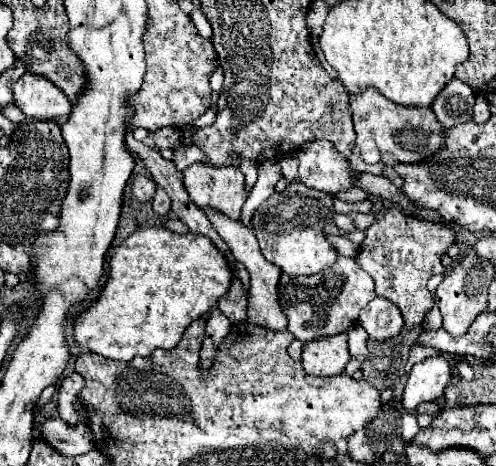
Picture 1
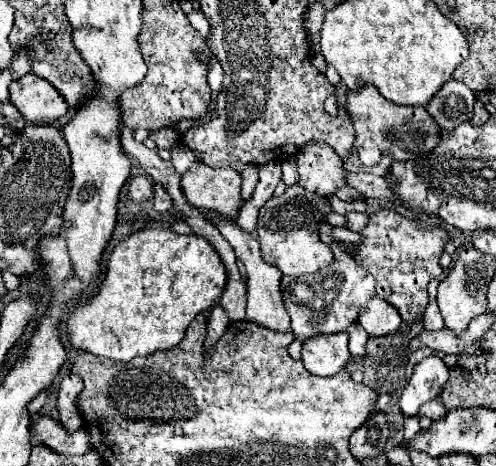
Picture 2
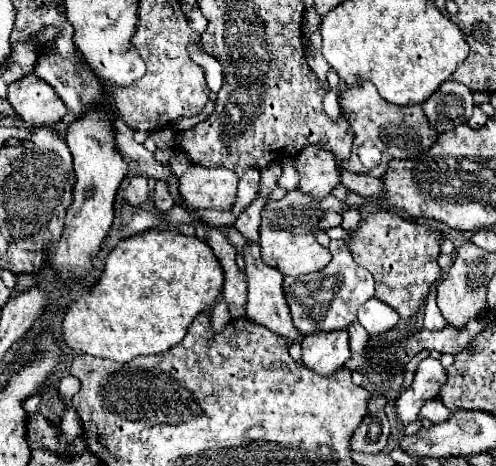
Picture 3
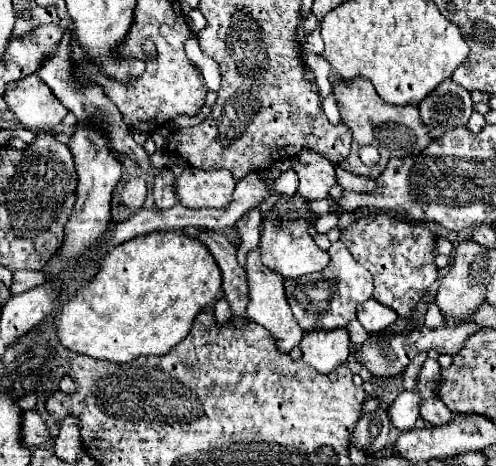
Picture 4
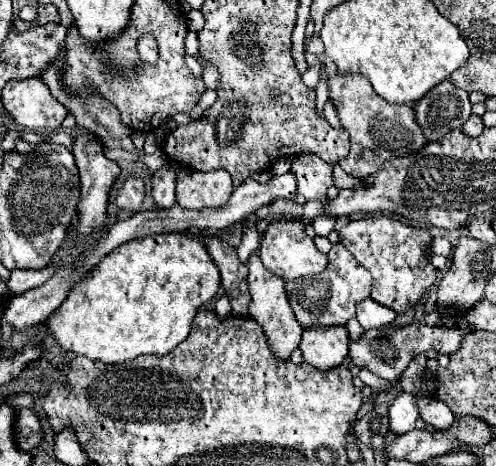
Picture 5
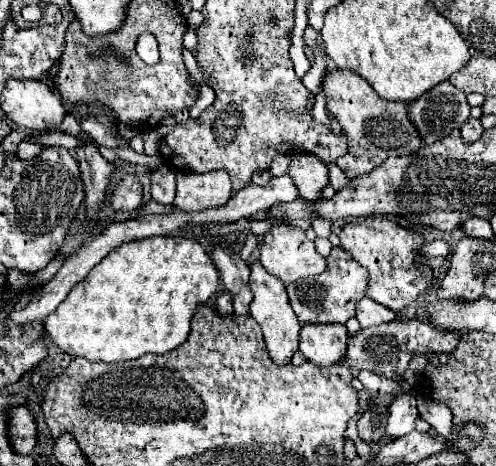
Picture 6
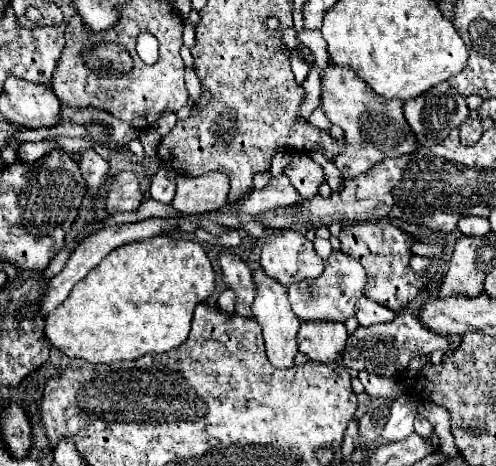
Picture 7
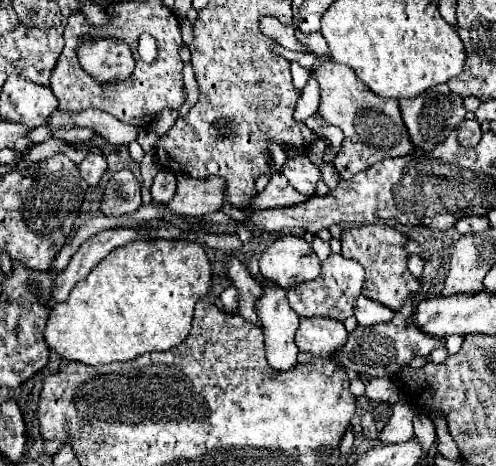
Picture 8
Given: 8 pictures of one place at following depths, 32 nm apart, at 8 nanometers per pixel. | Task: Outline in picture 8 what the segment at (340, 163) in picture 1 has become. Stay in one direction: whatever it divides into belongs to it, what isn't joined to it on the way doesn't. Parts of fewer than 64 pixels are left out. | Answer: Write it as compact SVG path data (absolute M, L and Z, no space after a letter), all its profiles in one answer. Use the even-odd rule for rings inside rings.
M306 154L302 156L294 156L288 158L284 164L282 174L290 180L290 184L306 196L312 196L316 192L316 184L318 180L322 180L322 172L316 164L310 162L310 158Z

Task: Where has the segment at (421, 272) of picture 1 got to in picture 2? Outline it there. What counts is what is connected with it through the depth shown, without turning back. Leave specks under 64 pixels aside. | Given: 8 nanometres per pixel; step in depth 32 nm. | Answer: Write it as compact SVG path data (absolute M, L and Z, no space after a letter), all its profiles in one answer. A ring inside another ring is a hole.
M384 208L370 214L370 222L362 230L362 242L356 246L354 260L374 276L376 294L390 302L406 324L414 324L424 316L424 310L430 304L426 290L428 282L444 272L438 260L448 242L450 236L444 228L422 224L404 218L396 210Z

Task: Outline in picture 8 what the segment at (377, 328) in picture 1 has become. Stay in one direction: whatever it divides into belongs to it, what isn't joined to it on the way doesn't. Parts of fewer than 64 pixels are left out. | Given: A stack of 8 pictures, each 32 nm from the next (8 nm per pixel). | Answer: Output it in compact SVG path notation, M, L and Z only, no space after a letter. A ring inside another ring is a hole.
M360 296L356 300L354 312L360 326L374 326L374 324L388 322L394 318L394 310L384 308L384 304L376 304L374 300L368 300L366 296Z

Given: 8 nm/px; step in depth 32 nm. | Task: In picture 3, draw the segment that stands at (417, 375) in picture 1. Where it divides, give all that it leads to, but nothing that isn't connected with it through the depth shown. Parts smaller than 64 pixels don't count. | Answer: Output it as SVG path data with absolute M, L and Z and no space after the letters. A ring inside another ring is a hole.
M428 356L426 360L422 360L418 364L418 370L414 374L412 384L400 394L398 402L396 402L396 416L402 424L408 424L412 420L418 418L420 406L430 400L436 398L444 380L446 380L446 368L442 366L440 360Z

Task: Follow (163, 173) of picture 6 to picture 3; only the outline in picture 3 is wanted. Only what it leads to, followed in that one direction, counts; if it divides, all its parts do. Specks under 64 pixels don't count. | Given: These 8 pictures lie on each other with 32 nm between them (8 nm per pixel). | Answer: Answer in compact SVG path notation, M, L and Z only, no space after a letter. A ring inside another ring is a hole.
M156 182L152 198L154 198L154 206L156 206L156 210L160 210L160 212L168 212L168 208L174 206L174 198L172 198L172 194L168 192L166 182Z

